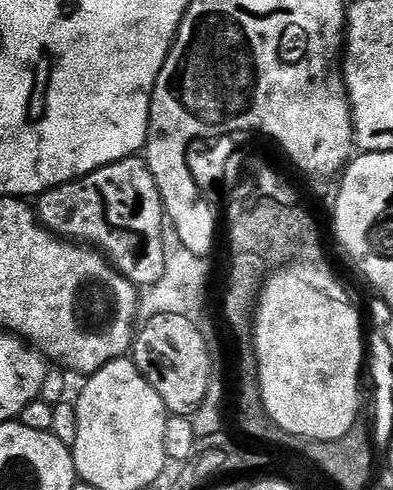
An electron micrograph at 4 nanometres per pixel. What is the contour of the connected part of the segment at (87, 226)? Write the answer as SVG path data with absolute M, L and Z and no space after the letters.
M143 157L124 158L120 162L98 168L84 178L55 186L35 199L34 209L40 225L45 230L49 230L58 238L100 251L112 263L114 269L126 280L130 280L133 286L147 288L162 280L166 249L164 205L160 199L158 184L154 184L154 176Z

